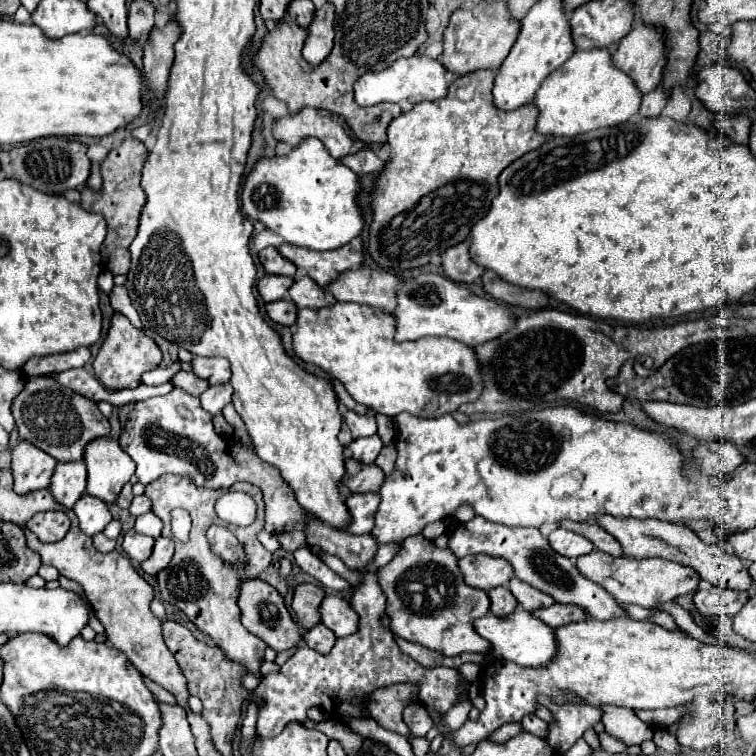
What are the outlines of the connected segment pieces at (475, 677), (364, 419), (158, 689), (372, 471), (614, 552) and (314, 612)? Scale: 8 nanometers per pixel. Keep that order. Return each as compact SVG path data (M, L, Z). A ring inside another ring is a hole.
M465 663L463 667L459 667L459 673L461 673L467 681L475 683L475 681L479 681L479 677L481 677L481 667L479 667L477 663Z
M345 411L343 413L347 427L351 429L353 439L359 437L371 437L377 433L377 425L375 425L375 411L369 411L367 415L357 415L353 411Z
M143 677L143 681L147 683L147 689L151 689L159 701L163 701L163 703L175 703L175 697L173 697L173 695L171 695L167 689L163 689L161 685L151 683L147 677Z
M345 461L343 485L353 493L377 493L383 485L385 473L377 465L363 465L359 461Z
M559 521L559 527L565 527L569 531L575 531L579 535L583 535L585 539L589 539L595 549L611 555L611 557L623 557L623 551L621 551L621 545L619 541L609 535L601 525L597 523L573 523L573 521Z
M301 583L301 585L297 585L291 609L295 611L297 623L303 629L311 629L317 623L321 623L319 605L323 603L325 597L327 597L327 593L325 593L325 589L321 585L315 585L315 583Z

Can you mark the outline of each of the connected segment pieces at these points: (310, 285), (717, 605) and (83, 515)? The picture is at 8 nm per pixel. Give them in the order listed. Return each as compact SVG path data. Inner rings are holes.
M307 275L295 279L295 285L289 289L291 301L297 305L297 309L319 309L319 307L329 307L335 305L333 295L325 293L313 279Z
M701 589L695 593L693 603L697 607L697 611L705 617L717 617L717 619L725 619L725 617L735 617L735 613L739 613L739 609L747 603L749 593L747 591L731 591L731 589Z
M87 493L75 503L73 511L79 519L79 529L83 529L83 533L87 533L89 537L101 533L107 527L107 523L113 519L109 507L97 497L91 497Z

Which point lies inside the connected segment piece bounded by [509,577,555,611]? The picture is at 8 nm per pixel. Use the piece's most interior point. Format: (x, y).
(530, 599)

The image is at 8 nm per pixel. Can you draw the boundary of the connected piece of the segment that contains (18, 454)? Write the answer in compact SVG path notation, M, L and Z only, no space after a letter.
M21 441L17 447L13 447L11 463L15 493L29 493L49 487L55 465L57 461L51 455L43 453L27 441Z

